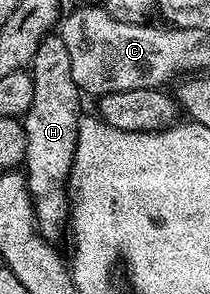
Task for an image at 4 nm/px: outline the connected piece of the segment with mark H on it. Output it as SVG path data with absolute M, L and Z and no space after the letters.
M51 32L46 35L44 40L40 40L38 51L28 73L34 82L34 91L32 92L32 104L21 119L22 127L26 133L24 173L30 189L30 199L34 202L34 215L38 217L38 229L48 240L54 240L57 239L56 236L61 230L63 233L70 213L68 183L70 181L70 169L74 163L76 140L80 137L78 113L82 110L82 102L78 99L80 91L72 76L72 60L68 60L68 47L65 46L61 33Z

